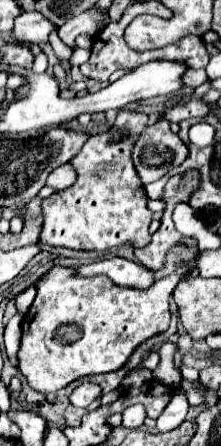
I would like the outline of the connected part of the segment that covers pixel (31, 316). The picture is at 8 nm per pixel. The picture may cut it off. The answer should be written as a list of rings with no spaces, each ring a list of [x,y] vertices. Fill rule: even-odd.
[[[187,263],[159,279],[153,289],[139,291],[119,287],[105,275],[79,277],[71,267],[51,267],[37,281],[37,297],[23,317],[23,337],[17,357],[19,371],[29,387],[49,393],[85,375],[123,369],[141,343],[169,329],[169,295],[193,269],[193,263]]]

